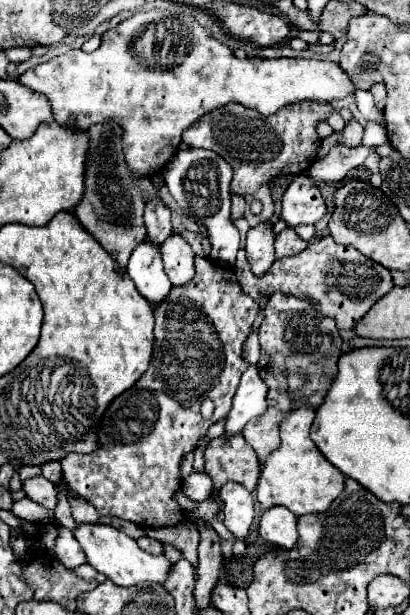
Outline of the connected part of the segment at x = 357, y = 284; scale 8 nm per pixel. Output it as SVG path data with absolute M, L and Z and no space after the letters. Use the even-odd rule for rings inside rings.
M323 236L321 240L311 242L303 252L295 256L275 260L271 272L261 278L249 272L249 264L245 264L245 250L239 250L235 272L241 288L245 294L253 296L253 300L259 302L261 292L267 296L273 292L285 292L297 298L307 298L323 308L325 316L333 318L339 330L351 330L369 312L369 308L393 288L393 280L387 268L369 260L353 246L337 244L331 236Z

